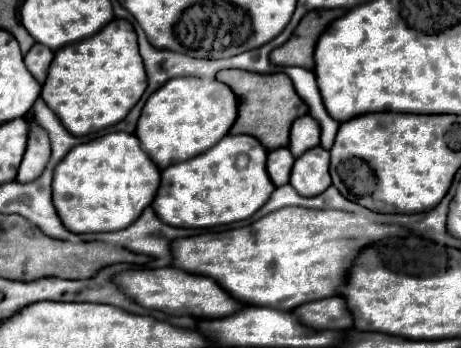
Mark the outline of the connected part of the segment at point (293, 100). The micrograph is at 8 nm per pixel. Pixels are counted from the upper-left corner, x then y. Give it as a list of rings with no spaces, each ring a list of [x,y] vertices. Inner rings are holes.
[[[221,70],[217,74],[217,80],[231,86],[231,90],[239,98],[239,118],[231,126],[233,134],[251,134],[259,138],[259,142],[267,150],[275,150],[279,146],[289,144],[289,128],[297,116],[303,116],[307,112],[307,104],[297,96],[293,82],[287,74],[253,74],[245,70]],[[255,84],[255,94],[253,94]]]

